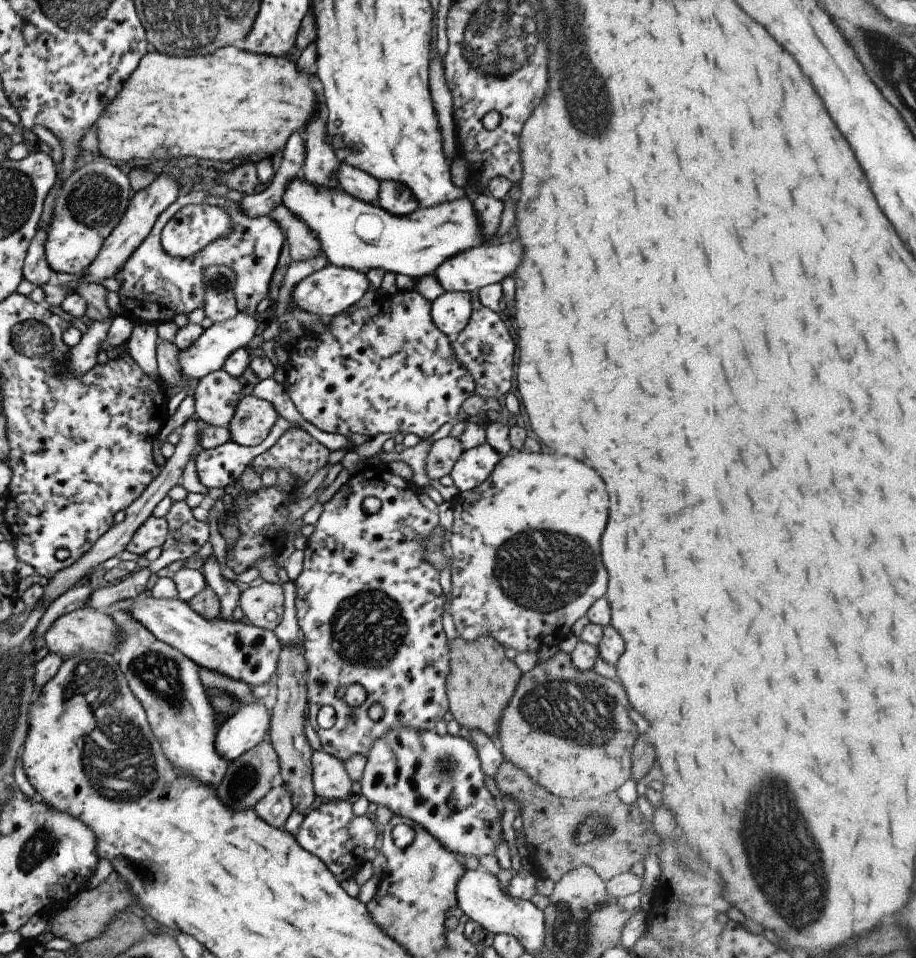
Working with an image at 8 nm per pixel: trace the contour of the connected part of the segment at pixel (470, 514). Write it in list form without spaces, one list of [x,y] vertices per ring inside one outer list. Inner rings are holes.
[[[511,448],[509,454],[501,456],[495,464],[493,471],[483,480],[482,484],[471,488],[469,491],[459,491],[451,498],[451,514],[453,515],[453,526],[451,534],[448,534],[451,571],[451,601],[449,602],[449,615],[457,637],[463,641],[470,642],[484,635],[493,638],[501,647],[512,648],[517,653],[537,653],[543,646],[558,645],[568,634],[572,634],[571,626],[583,617],[589,606],[605,594],[607,574],[599,560],[599,536],[607,522],[607,492],[599,476],[587,468],[583,462],[577,462],[569,456],[555,456],[555,454],[531,453],[515,451]]]

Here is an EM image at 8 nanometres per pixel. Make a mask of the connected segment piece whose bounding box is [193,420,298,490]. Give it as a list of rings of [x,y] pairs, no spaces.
[[[279,420],[267,437],[256,446],[240,446],[229,440],[210,450],[198,449],[193,458],[199,483],[209,490],[238,482],[243,470],[249,466],[253,458],[268,450],[287,427],[297,426],[294,423],[285,425]]]

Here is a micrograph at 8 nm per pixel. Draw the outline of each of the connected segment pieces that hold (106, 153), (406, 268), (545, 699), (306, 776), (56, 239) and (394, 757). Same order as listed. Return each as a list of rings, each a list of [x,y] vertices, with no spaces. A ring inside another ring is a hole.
[[[238,45],[224,47],[215,50],[209,56],[189,56],[189,58],[178,58],[166,56],[159,52],[147,52],[133,73],[127,78],[123,84],[122,90],[115,96],[115,99],[104,109],[104,114],[99,116],[98,122],[95,124],[95,132],[98,138],[98,150],[101,155],[111,160],[124,160],[137,158],[146,158],[151,160],[174,159],[176,157],[194,156],[195,158],[219,160],[221,162],[229,162],[235,158],[250,158],[250,161],[256,161],[261,158],[271,158],[276,152],[283,151],[287,140],[294,134],[300,134],[305,126],[312,120],[316,114],[315,92],[309,86],[311,76],[305,72],[297,70],[296,64],[285,60],[283,57],[273,57],[259,55],[238,48]]]
[[[297,177],[285,188],[280,204],[295,217],[303,220],[315,234],[329,265],[351,268],[365,274],[371,269],[381,268],[385,273],[402,274],[413,280],[421,279],[427,275],[434,275],[435,270],[449,258],[482,244],[480,221],[467,198],[446,201],[431,207],[419,206],[412,214],[396,217],[384,212],[379,206],[352,198],[340,188],[317,189]]]
[[[558,651],[554,656],[551,656],[549,660],[539,663],[528,672],[520,675],[520,681],[516,685],[514,694],[508,706],[503,710],[498,725],[498,734],[495,736],[495,742],[500,748],[500,752],[505,754],[506,761],[511,762],[515,767],[523,770],[533,783],[545,791],[548,791],[551,795],[557,796],[558,798],[564,797],[571,799],[603,798],[603,796],[615,792],[619,786],[630,778],[630,755],[636,742],[635,736],[637,736],[637,732],[635,732],[635,724],[633,724],[633,722],[629,720],[629,716],[627,716],[627,710],[629,710],[627,696],[625,696],[623,688],[621,688],[617,682],[599,676],[599,674],[596,674],[592,669],[589,671],[576,670],[573,667],[570,654]]]
[[[281,646],[275,671],[276,699],[270,706],[270,726],[268,738],[278,759],[278,781],[290,795],[292,810],[305,814],[308,806],[314,801],[312,790],[311,748],[306,742],[303,731],[303,720],[306,709],[306,665],[301,647]]]
[[[107,162],[85,164],[70,175],[55,198],[44,243],[44,256],[53,274],[77,274],[91,265],[102,243],[126,212],[129,189],[126,175]]]
[[[399,728],[376,739],[370,747],[360,779],[359,790],[369,803],[387,807],[392,814],[417,822],[450,852],[463,857],[492,855],[493,846],[502,839],[502,830],[492,796],[483,784],[483,774],[473,745],[457,736],[437,735],[434,731]]]

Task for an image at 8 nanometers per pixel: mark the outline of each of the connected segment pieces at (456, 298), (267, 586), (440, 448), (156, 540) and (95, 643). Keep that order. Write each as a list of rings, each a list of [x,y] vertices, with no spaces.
[[[444,291],[430,303],[433,325],[446,336],[460,334],[471,315],[471,296],[462,291]]]
[[[263,582],[238,595],[243,618],[252,626],[273,631],[282,618],[282,589],[279,584]]]
[[[447,436],[434,441],[427,452],[424,472],[427,479],[438,480],[449,475],[463,448],[458,438]]]
[[[150,515],[126,545],[127,552],[144,555],[151,548],[161,547],[168,534],[168,525],[164,518],[154,518]]]
[[[91,607],[79,608],[57,618],[43,635],[49,653],[57,654],[63,660],[84,651],[105,654],[107,652],[107,655],[114,655],[119,638],[120,632],[114,619]]]

